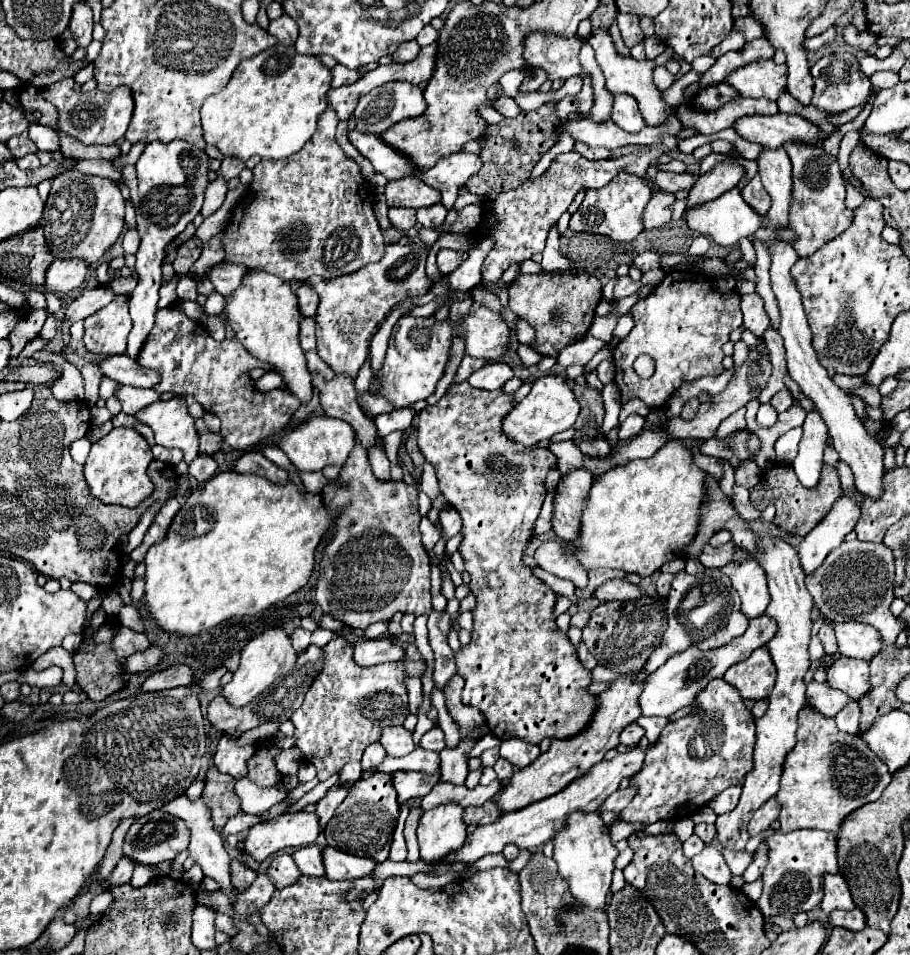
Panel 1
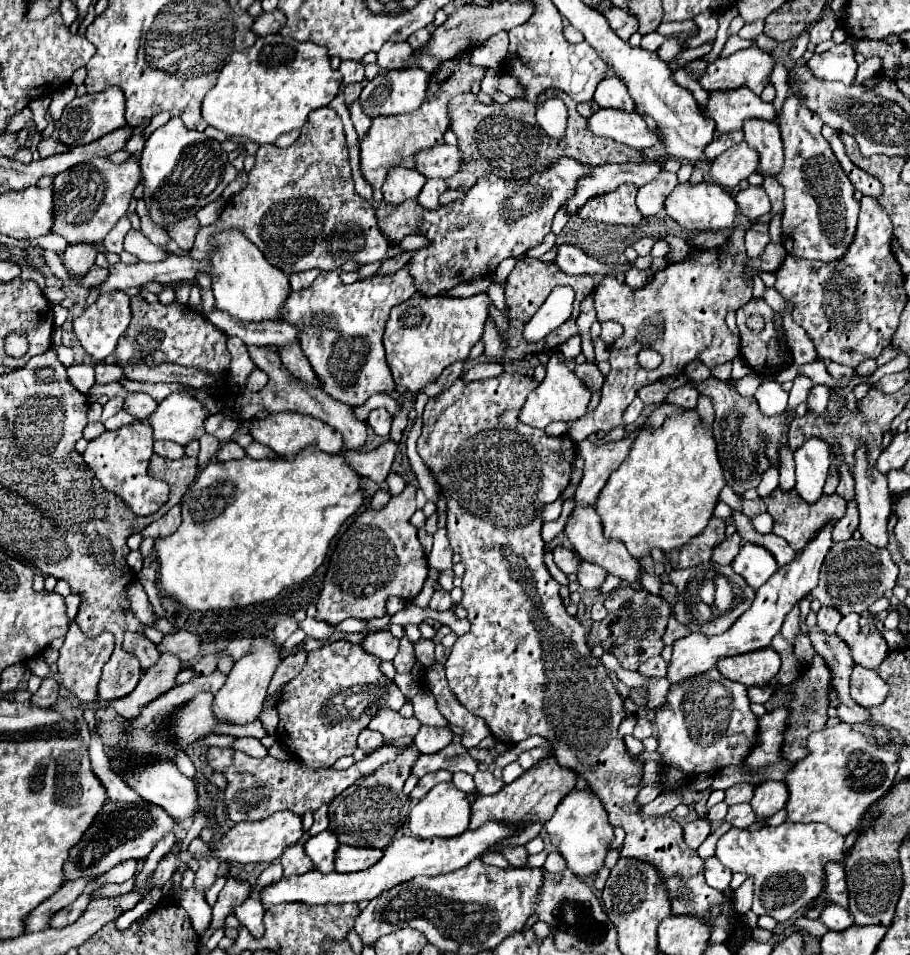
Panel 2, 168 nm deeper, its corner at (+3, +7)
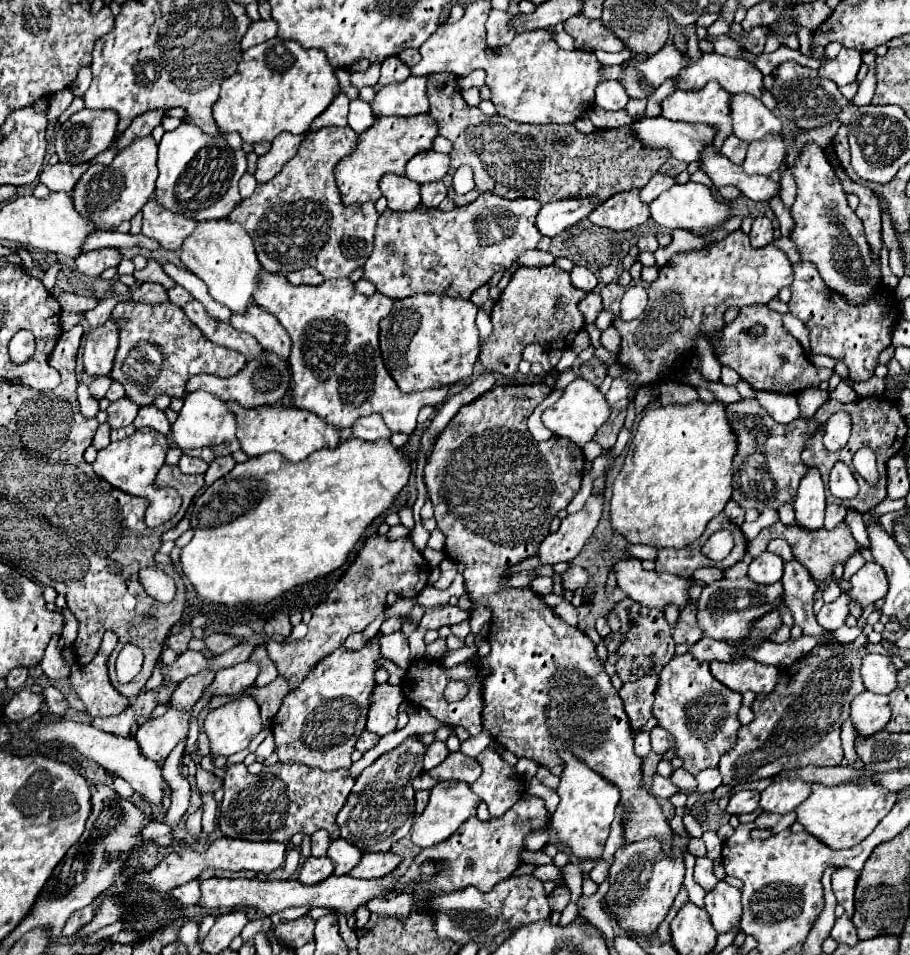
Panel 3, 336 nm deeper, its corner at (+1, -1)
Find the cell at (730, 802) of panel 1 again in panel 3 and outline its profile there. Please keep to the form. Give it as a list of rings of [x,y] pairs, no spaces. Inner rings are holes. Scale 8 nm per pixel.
[[[740,790],[738,794],[732,796],[732,800],[728,802],[726,812],[728,814],[746,814],[746,812],[754,812],[760,800],[760,792],[758,790]]]

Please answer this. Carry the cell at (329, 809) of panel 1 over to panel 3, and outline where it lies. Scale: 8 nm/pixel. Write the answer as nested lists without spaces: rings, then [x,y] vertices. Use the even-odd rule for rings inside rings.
[[[324,830],[312,834],[312,856],[326,856],[328,846],[330,846],[330,838]]]

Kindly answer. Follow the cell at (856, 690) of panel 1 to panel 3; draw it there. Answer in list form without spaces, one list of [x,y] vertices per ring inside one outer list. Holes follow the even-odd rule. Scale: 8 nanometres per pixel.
[[[864,692],[856,702],[852,702],[852,716],[850,716],[854,730],[860,738],[868,738],[880,730],[890,720],[890,706],[888,706],[888,696]]]

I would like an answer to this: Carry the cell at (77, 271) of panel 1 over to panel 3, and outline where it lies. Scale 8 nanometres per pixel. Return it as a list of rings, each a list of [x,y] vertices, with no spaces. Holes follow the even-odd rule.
[[[102,248],[102,250],[84,252],[76,260],[76,266],[86,276],[100,276],[106,268],[118,266],[120,260],[122,260],[122,252],[118,248]]]

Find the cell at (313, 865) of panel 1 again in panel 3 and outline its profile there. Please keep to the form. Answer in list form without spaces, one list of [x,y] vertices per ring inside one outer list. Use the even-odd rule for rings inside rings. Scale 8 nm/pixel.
[[[332,840],[330,848],[328,848],[328,858],[332,858],[332,862],[336,864],[334,874],[336,876],[344,876],[348,874],[362,858],[362,850],[358,850],[356,846],[352,846],[346,840]]]

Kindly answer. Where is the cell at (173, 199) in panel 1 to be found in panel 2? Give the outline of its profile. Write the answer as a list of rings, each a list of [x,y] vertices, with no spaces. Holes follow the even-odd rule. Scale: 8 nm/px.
[[[170,118],[168,124],[152,132],[140,154],[140,170],[146,208],[152,222],[160,228],[194,216],[208,202],[218,200],[222,190],[238,176],[238,170],[228,162],[228,156],[222,154],[220,142],[206,138],[204,132],[188,130],[182,126],[180,118]],[[176,168],[178,176],[172,176]]]

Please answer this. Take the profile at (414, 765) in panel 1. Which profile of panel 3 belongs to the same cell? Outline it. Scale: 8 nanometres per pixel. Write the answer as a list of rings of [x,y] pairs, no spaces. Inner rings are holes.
[[[278,762],[254,776],[248,774],[244,764],[232,764],[226,770],[224,798],[218,808],[218,828],[226,838],[252,842],[288,842],[296,832],[310,836],[324,828],[330,840],[336,840],[340,838],[336,816],[350,790],[352,778],[346,770],[324,772],[298,762]]]

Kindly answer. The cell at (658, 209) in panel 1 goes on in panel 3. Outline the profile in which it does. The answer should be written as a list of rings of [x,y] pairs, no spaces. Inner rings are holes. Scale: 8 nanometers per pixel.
[[[656,172],[656,174],[650,178],[650,182],[640,190],[640,198],[642,198],[646,204],[650,204],[650,202],[652,202],[654,198],[658,198],[664,190],[668,190],[674,182],[676,182],[674,178]]]

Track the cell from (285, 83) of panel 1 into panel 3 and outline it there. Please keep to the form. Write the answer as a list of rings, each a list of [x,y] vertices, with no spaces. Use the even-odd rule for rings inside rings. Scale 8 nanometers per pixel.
[[[272,38],[266,40],[254,48],[248,48],[242,52],[242,60],[236,68],[236,72],[224,80],[220,100],[214,106],[214,120],[220,130],[224,132],[238,132],[244,142],[256,144],[264,140],[274,140],[282,132],[290,134],[304,134],[312,120],[320,116],[336,98],[340,92],[338,80],[336,80],[336,70],[328,62],[324,50],[304,50],[298,42],[294,40],[282,40],[282,38]]]

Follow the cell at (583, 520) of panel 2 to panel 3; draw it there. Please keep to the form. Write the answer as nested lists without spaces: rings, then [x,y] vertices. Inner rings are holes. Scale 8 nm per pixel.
[[[616,560],[610,570],[616,574],[618,586],[626,592],[634,602],[664,610],[674,604],[678,610],[686,608],[690,602],[688,588],[692,586],[692,578],[676,576],[676,574],[658,574],[646,572],[640,560]]]

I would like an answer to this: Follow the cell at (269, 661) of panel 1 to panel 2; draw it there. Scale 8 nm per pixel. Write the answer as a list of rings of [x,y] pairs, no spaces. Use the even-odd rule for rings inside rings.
[[[256,636],[252,640],[250,652],[234,664],[234,668],[228,674],[226,684],[216,694],[214,714],[220,720],[226,720],[230,724],[246,724],[246,722],[256,720],[260,710],[262,710],[262,702],[266,698],[268,684],[270,684],[270,680],[272,680],[280,662],[282,662],[282,650],[276,646],[274,638],[272,636]]]

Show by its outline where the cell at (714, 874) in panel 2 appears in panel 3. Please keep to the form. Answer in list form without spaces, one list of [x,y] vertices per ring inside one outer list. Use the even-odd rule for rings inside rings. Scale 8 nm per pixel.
[[[718,882],[712,892],[706,894],[706,912],[710,914],[712,926],[718,934],[730,932],[738,926],[742,916],[742,904],[740,904],[740,890],[728,886],[726,882]]]

